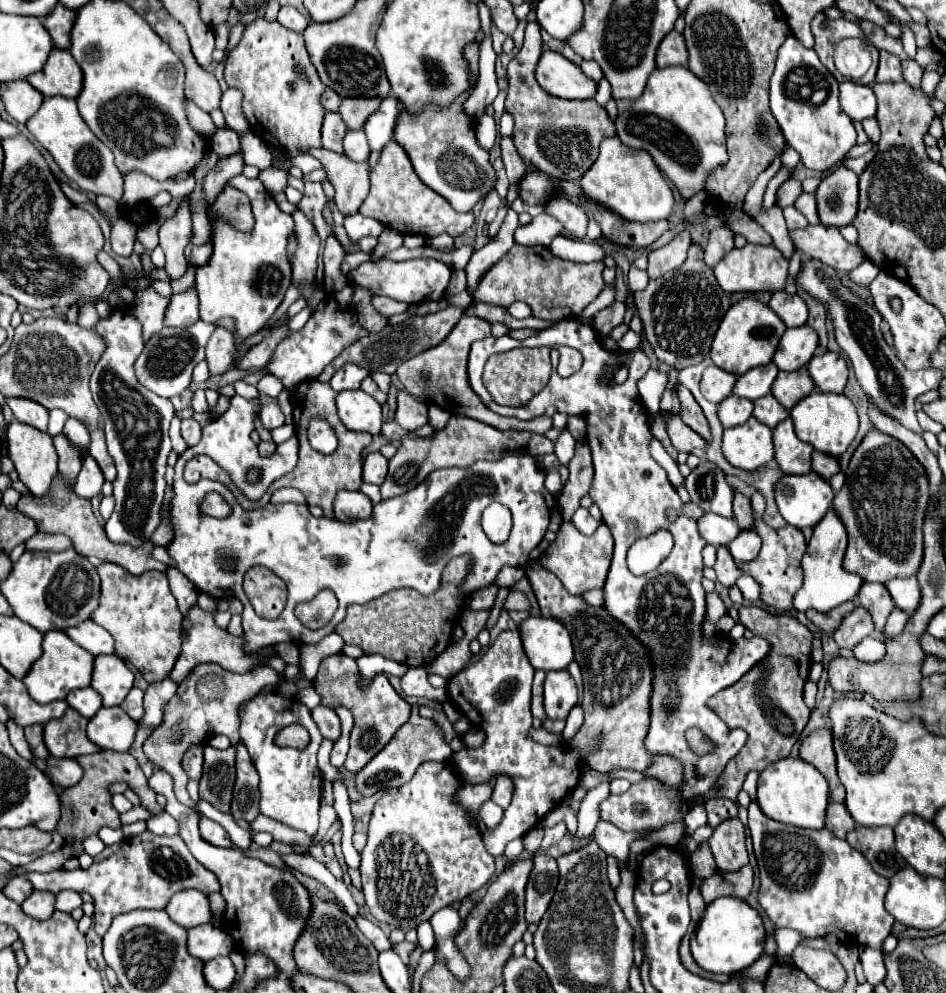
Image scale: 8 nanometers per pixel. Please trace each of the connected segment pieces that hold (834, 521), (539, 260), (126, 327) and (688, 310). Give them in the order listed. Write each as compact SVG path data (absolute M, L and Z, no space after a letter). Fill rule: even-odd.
M829 510L825 514L825 518L813 528L813 536L807 544L807 552L801 562L805 580L803 580L803 586L797 590L797 594L793 596L793 608L797 612L805 612L809 608L813 608L817 612L829 612L831 608L837 608L839 604L857 598L863 580L857 578L857 574L847 574L843 570L845 548L847 548L845 526L843 526L841 518L837 516L837 512Z
M515 244L479 282L479 286L471 292L475 300L485 304L503 306L521 300L531 306L533 316L541 320L557 320L565 316L577 316L585 310L589 302L593 302L603 290L603 262L577 264L567 262L551 254L545 246L521 246Z
M113 312L109 320L101 320L95 328L95 332L109 342L109 350L101 356L101 360L95 366L95 372L91 376L91 392L93 400L101 412L103 426L105 426L105 436L107 436L107 446L109 454L115 458L117 466L117 478L113 482L115 490L115 510L113 516L105 524L107 538L115 544L129 544L133 548L139 548L143 542L151 538L151 534L157 530L161 522L161 502L163 502L163 492L165 492L165 466L167 466L167 456L171 452L171 440L169 440L169 422L175 416L173 404L167 398L161 398L153 392L149 392L145 386L141 386L135 378L133 364L139 358L143 350L143 338L141 338L141 324L137 318L133 318L129 312Z
M693 242L685 264L657 280L649 280L645 290L635 292L635 304L645 336L657 358L677 370L683 370L709 356L713 336L731 304L731 294L721 290L713 270L705 266L703 246Z

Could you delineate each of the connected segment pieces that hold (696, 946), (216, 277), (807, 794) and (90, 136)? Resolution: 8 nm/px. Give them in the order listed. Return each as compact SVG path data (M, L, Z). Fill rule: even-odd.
M725 896L707 904L705 914L697 926L695 938L691 940L691 954L695 962L713 974L735 974L751 966L765 948L765 926L755 908L745 900Z
M239 174L231 178L229 184L249 196L255 214L255 228L251 232L239 232L225 222L217 222L213 256L209 264L197 270L199 314L201 320L211 324L223 316L231 316L237 322L237 332L249 338L259 332L261 326L271 318L271 314L283 302L287 288L291 286L291 262L287 258L287 242L293 234L293 218L291 214L279 210L279 206L259 180L249 180Z
M783 758L769 764L763 772L759 772L759 788L757 802L761 810L783 824L821 830L825 828L825 810L829 804L829 786L823 774L809 762L801 758Z
M63 96L45 98L45 102L37 110L37 114L33 118L29 118L27 128L39 140L39 144L51 152L51 156L55 158L55 162L59 164L63 174L69 180L77 182L81 190L105 194L105 196L115 198L117 202L121 200L123 176L113 162L113 152L103 142L99 142L97 136L89 130L85 120L79 116L75 100L69 100Z

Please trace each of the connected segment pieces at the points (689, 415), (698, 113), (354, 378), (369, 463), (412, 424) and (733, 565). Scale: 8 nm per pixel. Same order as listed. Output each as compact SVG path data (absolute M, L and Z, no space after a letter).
M677 384L675 390L677 390L679 400L681 400L681 418L683 418L683 422L685 422L689 428L693 428L697 434L701 434L705 440L711 440L707 418L705 418L701 406L695 402L693 394L691 394L685 386L681 386L681 384Z
M685 66L655 68L641 98L619 114L615 124L621 142L631 148L647 150L661 172L679 188L683 198L705 190L705 178L711 170L727 162L723 112L713 100L709 86Z
M345 364L341 370L335 372L335 376L331 378L331 388L335 392L343 392L343 390L359 390L361 380L367 376L367 370L355 366L355 364Z
M369 452L363 462L363 482L369 484L381 484L387 474L387 458L379 452Z
M405 390L397 392L397 412L395 422L405 430L417 430L427 424L427 404L419 402Z
M719 546L717 548L717 562L715 562L715 572L717 572L717 580L731 588L735 584L735 580L743 574L737 566L737 562L733 562L733 556L729 554L727 546Z

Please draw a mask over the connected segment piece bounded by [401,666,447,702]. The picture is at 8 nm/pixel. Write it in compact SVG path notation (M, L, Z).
M423 666L409 668L407 674L401 678L401 688L407 696L415 696L415 698L427 698L427 700L437 700L437 702L443 702L447 698L443 688L433 688L429 684L427 670Z

